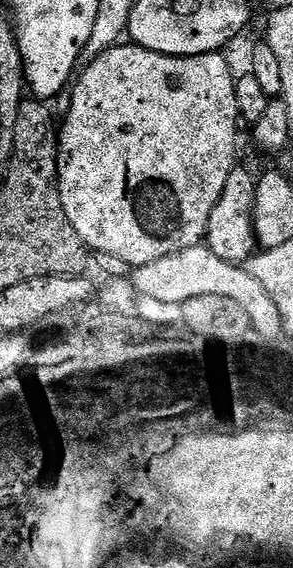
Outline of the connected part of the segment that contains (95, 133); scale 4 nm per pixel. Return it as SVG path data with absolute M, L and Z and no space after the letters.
M116 44L110 46L104 54L90 59L82 67L77 81L74 83L75 95L71 98L71 107L67 110L67 119L62 119L59 131L59 191L65 208L65 216L69 216L69 224L77 228L77 236L87 245L88 251L96 255L108 254L125 260L132 268L153 264L153 260L161 260L165 256L179 254L185 248L200 245L206 239L209 228L209 216L213 216L213 208L221 200L221 192L225 192L225 183L237 168L235 162L239 158L239 126L241 119L237 108L237 74L231 71L227 63L226 53L198 54L174 58L161 52L153 52L149 48L141 48L134 44Z

